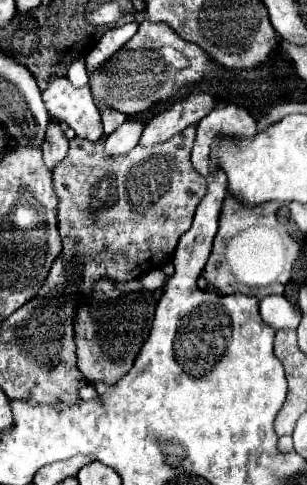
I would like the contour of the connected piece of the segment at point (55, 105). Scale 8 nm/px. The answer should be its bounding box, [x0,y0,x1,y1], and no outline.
[43,76,103,142]

